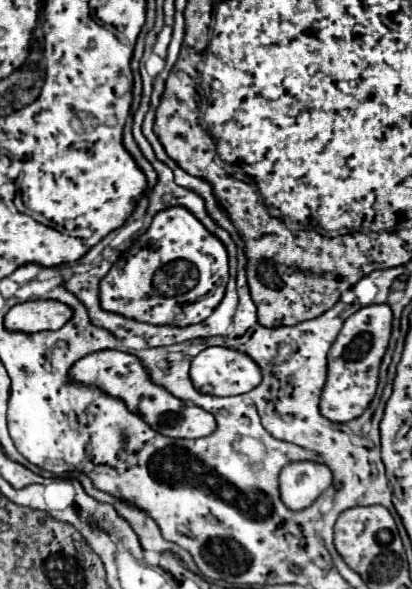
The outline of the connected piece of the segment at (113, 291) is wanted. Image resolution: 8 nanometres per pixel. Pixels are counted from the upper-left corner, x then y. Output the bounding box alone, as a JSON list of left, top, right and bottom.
[101,207,229,325]

